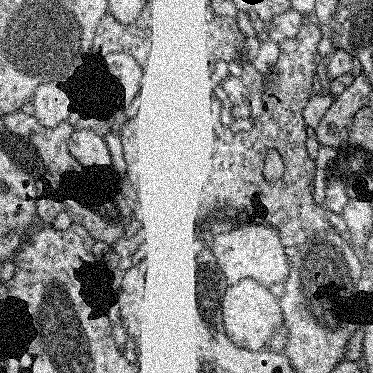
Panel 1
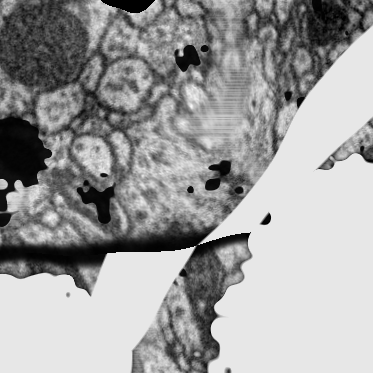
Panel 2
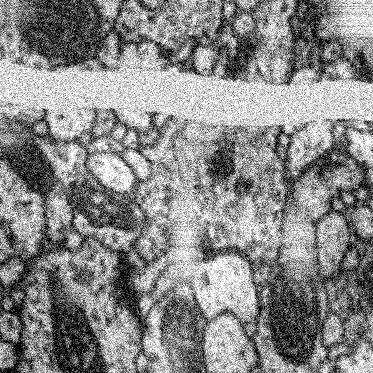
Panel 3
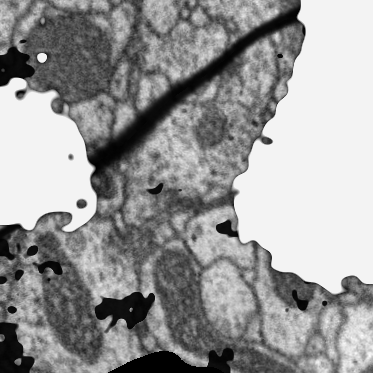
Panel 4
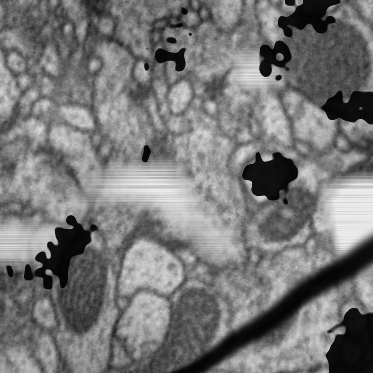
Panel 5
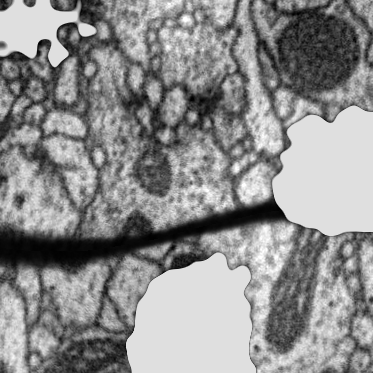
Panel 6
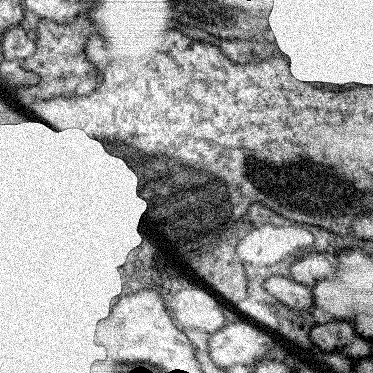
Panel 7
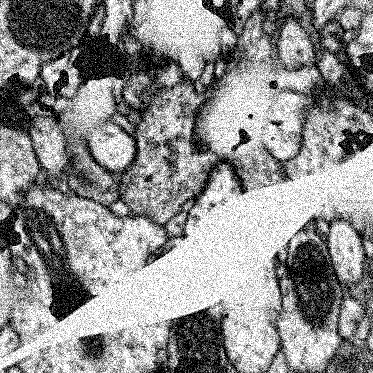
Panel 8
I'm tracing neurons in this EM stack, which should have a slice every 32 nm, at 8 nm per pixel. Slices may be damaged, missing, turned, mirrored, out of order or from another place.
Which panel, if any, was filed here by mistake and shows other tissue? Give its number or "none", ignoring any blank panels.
7

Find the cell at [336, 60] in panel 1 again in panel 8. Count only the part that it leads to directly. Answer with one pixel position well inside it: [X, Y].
[332, 1]

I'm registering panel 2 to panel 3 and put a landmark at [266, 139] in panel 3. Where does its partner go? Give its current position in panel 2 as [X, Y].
[265, 145]

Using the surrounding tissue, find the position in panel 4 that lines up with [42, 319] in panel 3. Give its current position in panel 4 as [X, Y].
[34, 282]

